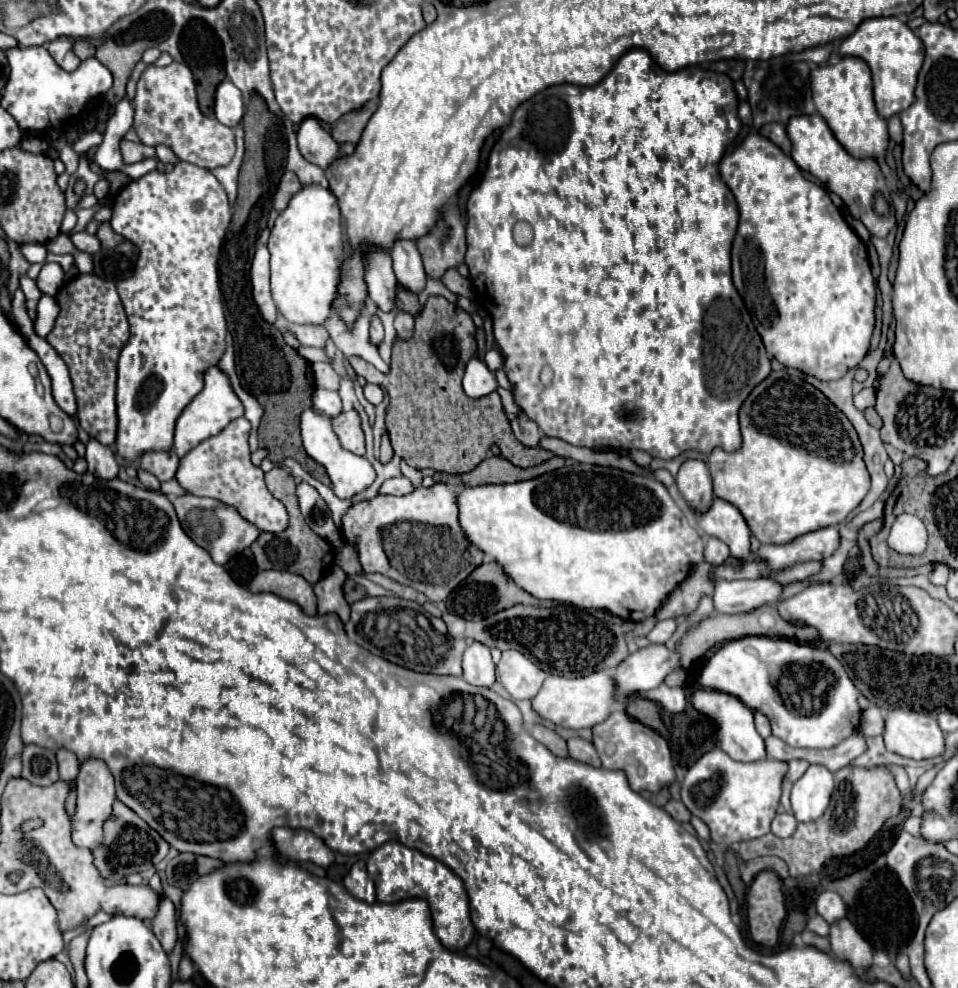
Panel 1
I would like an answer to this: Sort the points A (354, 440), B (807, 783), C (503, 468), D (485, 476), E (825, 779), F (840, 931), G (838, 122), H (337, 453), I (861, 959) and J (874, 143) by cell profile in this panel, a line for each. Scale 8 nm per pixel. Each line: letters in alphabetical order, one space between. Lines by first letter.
A
B E
C D
F I
G J
H

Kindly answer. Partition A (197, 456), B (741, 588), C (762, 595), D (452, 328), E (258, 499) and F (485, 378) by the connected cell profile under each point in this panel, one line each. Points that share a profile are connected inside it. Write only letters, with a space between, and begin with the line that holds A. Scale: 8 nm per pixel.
A E
B C
D
F

